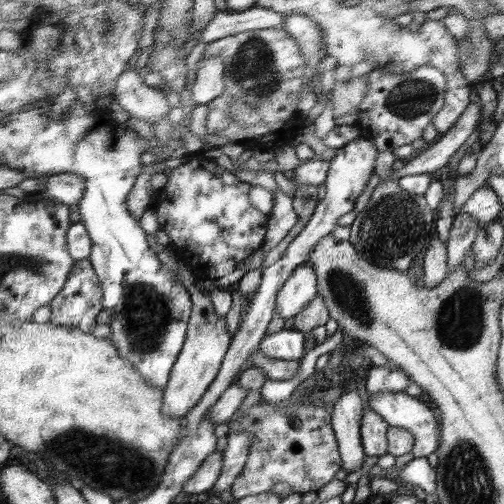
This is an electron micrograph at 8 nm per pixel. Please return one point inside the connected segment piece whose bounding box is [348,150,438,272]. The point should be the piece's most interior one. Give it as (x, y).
(395, 225)

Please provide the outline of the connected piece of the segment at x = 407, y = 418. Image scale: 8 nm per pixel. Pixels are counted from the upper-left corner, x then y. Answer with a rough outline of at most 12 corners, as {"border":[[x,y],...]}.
{"border":[[371,396],[370,409],[415,436],[414,458],[433,458],[438,423],[424,398]]}

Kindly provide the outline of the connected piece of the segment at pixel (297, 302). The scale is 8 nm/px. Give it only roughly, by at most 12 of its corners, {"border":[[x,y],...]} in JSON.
{"border":[[302,263],[277,293],[284,320],[318,295],[316,272]]}

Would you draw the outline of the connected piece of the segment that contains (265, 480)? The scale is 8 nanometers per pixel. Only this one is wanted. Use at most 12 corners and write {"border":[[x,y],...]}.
{"border":[[322,392],[226,422],[251,436],[235,498],[321,490],[342,470]]}

